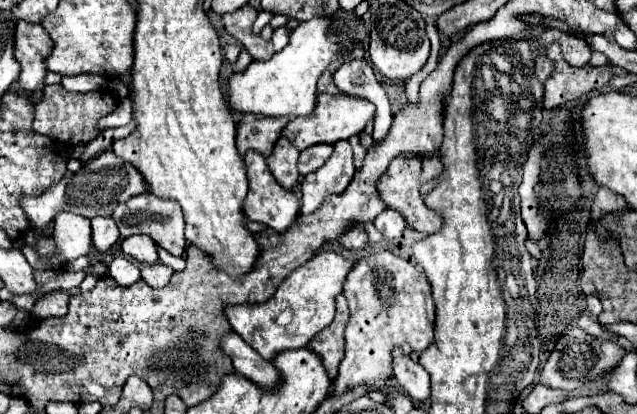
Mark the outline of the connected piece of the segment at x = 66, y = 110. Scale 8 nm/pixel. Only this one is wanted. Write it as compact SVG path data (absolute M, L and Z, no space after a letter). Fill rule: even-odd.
M62 84L46 86L42 100L36 104L34 132L48 136L66 146L86 144L100 134L98 120L108 114L108 108L116 108L116 98L110 92L68 92Z

